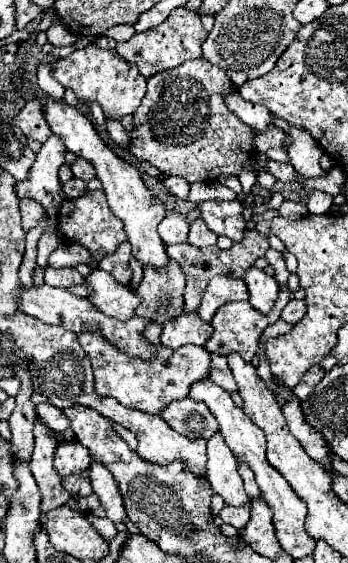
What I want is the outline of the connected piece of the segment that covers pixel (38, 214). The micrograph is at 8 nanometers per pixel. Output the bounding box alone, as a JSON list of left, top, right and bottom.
[20,198,44,230]

